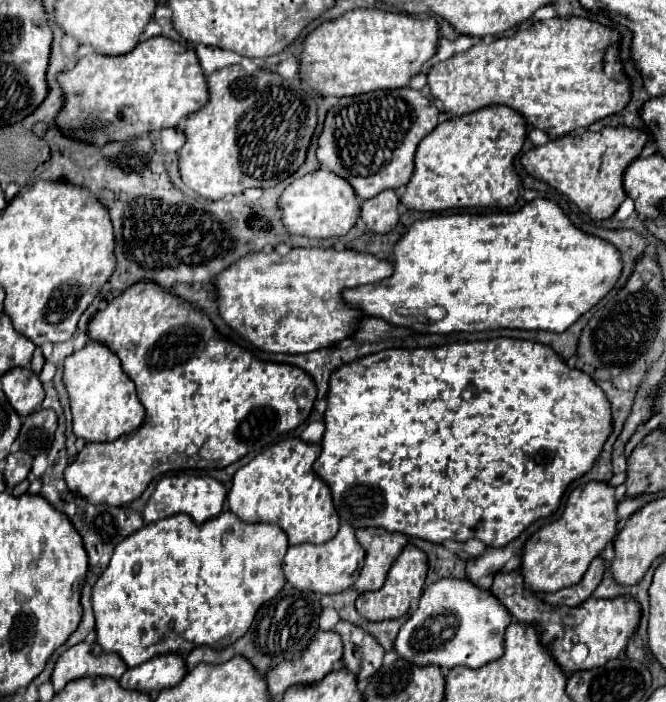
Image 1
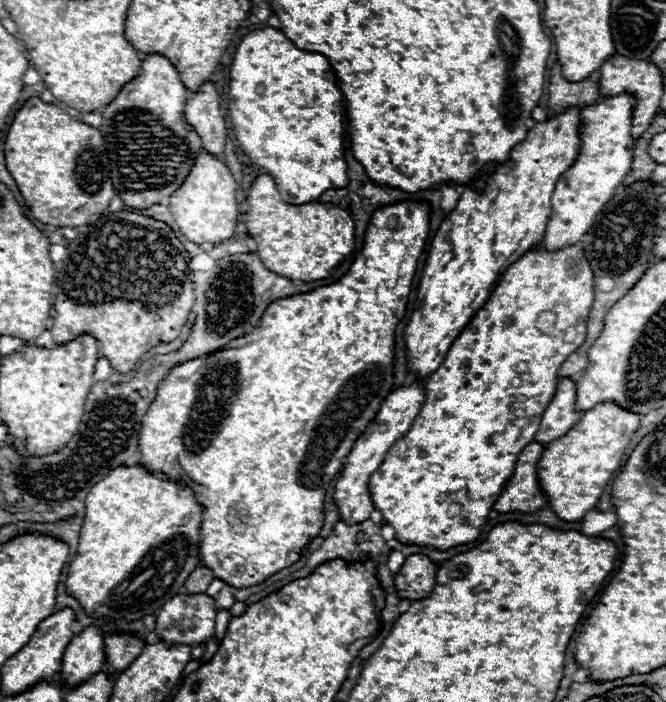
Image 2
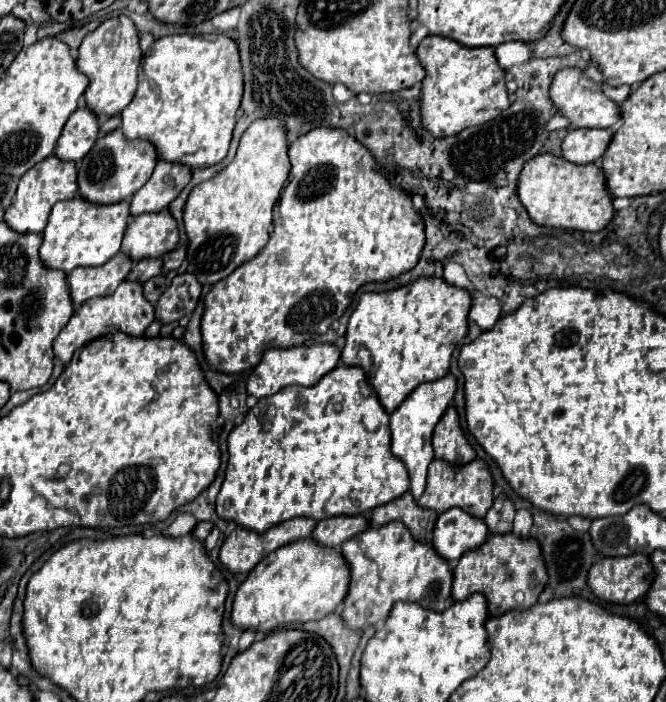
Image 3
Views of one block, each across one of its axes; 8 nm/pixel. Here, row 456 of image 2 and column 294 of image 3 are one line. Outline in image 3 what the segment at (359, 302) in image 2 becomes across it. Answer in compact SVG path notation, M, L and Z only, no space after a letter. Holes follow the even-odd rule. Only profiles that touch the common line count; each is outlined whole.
M316 128L310 130L308 134L298 136L288 150L290 156L290 176L288 176L288 184L282 188L280 200L274 208L274 224L272 224L272 232L270 232L270 240L268 244L260 250L260 254L256 254L252 260L244 262L240 268L236 268L230 276L226 276L224 280L216 282L212 286L212 290L204 296L204 316L202 316L202 338L204 338L204 354L206 360L210 364L212 370L218 372L244 372L252 366L256 366L262 358L262 354L268 348L292 348L296 344L308 344L310 340L316 340L320 334L324 334L334 322L338 322L338 318L344 314L344 310L350 306L356 290L366 284L366 282L376 282L376 280L388 280L388 278L396 278L400 274L404 274L406 270L412 270L418 264L418 258L422 254L424 242L426 242L426 234L424 234L424 220L418 214L418 210L412 204L412 194L402 190L402 188L392 188L388 178L384 174L380 174L378 170L378 162L374 160L374 156L370 154L370 150L364 148L364 144L360 144L354 136L350 136L346 130L342 128Z

